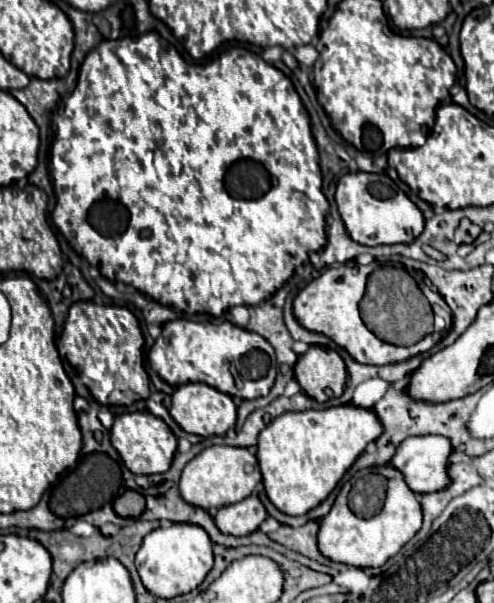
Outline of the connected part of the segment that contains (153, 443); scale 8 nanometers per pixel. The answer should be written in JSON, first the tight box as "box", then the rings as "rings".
{"box":[111,412,177,474],"rings":[[[133,412],[133,414],[117,416],[111,428],[111,444],[133,474],[167,472],[177,450],[177,438],[169,430],[169,426],[151,412]]]}

